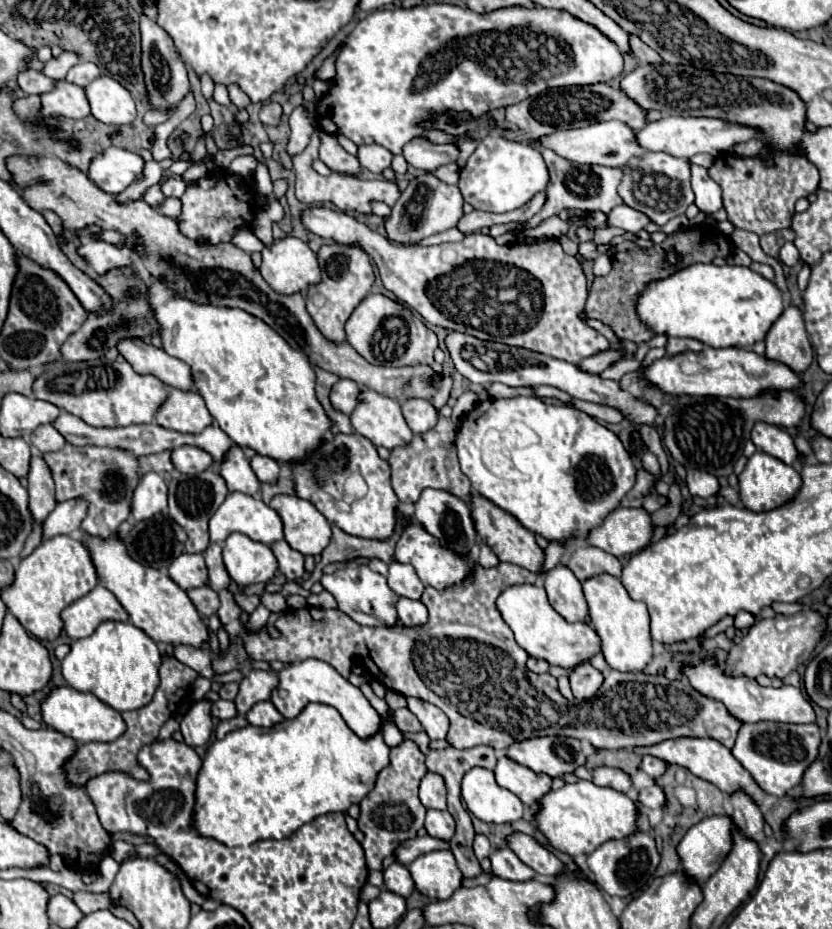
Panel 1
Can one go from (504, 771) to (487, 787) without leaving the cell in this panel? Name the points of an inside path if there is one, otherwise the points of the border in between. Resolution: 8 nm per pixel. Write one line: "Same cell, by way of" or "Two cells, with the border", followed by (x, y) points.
Two cells, with the border (493, 771), (497, 784), (518, 796), (526, 809)

